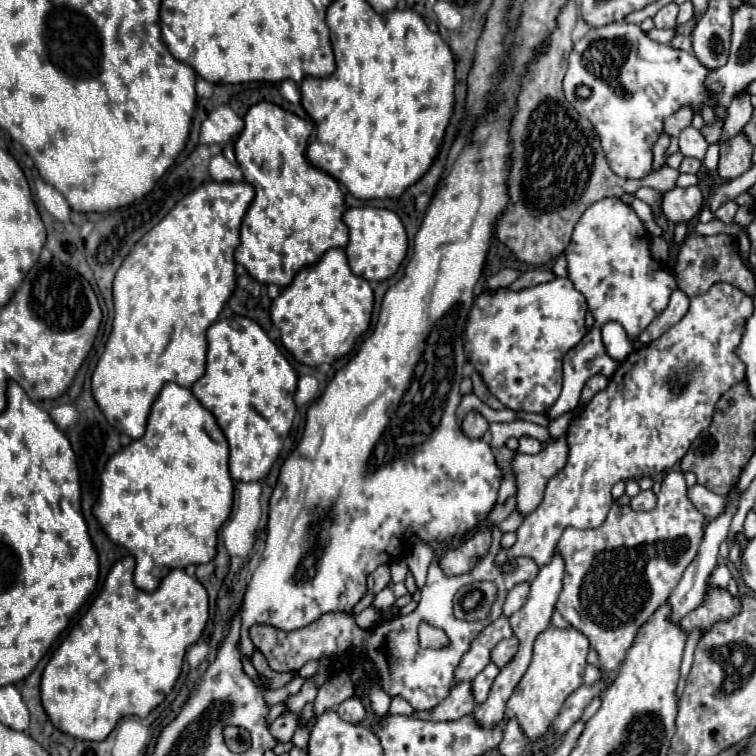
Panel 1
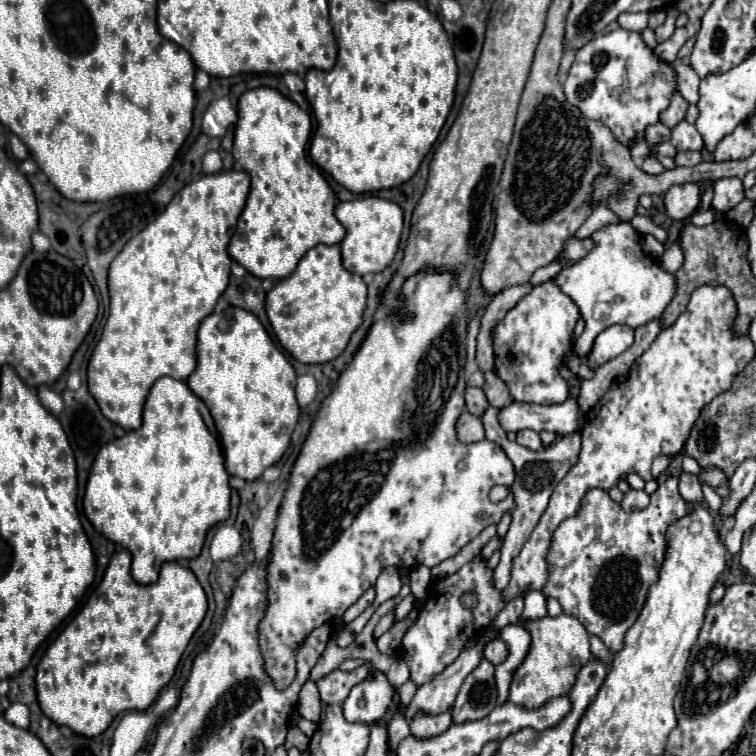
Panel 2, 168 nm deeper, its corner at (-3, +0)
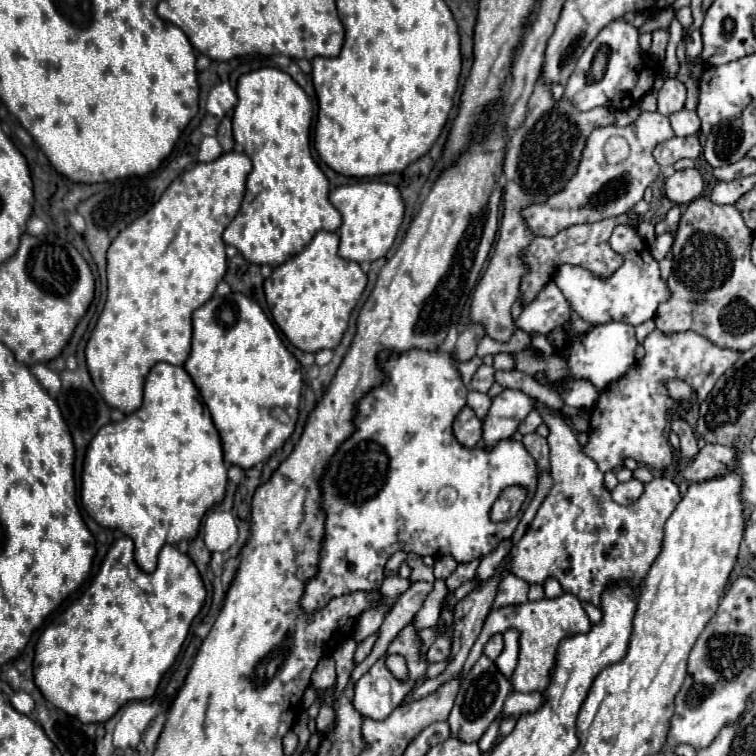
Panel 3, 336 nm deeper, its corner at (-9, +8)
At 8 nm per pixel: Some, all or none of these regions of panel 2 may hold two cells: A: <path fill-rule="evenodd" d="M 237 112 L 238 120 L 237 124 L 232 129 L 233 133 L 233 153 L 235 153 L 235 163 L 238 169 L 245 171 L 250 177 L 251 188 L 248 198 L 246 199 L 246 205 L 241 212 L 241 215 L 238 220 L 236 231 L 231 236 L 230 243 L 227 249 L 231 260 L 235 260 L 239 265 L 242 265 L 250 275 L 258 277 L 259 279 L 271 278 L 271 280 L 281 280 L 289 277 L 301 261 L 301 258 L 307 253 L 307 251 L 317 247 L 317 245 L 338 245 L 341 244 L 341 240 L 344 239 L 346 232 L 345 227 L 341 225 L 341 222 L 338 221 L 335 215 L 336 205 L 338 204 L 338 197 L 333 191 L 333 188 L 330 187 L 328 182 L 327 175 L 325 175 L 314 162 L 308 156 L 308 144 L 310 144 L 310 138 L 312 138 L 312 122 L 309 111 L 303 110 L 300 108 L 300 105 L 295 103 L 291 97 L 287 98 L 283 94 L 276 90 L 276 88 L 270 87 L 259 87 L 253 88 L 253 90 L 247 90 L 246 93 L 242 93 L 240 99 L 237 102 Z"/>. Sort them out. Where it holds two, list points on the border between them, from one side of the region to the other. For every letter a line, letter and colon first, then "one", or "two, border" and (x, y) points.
A: one

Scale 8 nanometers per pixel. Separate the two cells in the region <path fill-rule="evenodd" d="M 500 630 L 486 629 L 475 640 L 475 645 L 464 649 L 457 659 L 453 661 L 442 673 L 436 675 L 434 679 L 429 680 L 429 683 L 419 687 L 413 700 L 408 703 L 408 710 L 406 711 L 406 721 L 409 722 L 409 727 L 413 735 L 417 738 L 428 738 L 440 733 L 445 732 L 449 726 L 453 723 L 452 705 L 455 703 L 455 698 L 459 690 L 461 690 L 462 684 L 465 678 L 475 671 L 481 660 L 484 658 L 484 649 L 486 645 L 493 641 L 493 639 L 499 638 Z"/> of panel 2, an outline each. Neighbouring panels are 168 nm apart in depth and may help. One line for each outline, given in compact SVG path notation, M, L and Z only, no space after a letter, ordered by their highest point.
M486 629L475 640L475 645L464 649L442 673L436 675L429 683L419 687L413 700L408 703L406 721L410 722L419 711L436 714L452 708L455 698L465 678L475 671L484 658L486 645L499 638L500 630Z
M449 708L436 714L419 711L408 724L412 734L416 735L417 738L428 738L445 732L452 723L452 708Z

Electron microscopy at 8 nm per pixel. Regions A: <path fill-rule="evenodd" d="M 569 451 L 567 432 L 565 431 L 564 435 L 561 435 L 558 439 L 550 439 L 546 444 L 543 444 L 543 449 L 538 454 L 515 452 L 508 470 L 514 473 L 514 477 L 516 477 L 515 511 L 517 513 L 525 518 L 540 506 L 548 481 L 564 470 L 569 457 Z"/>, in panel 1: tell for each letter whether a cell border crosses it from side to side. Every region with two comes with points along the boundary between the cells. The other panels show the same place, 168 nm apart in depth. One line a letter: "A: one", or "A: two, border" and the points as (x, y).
A: one

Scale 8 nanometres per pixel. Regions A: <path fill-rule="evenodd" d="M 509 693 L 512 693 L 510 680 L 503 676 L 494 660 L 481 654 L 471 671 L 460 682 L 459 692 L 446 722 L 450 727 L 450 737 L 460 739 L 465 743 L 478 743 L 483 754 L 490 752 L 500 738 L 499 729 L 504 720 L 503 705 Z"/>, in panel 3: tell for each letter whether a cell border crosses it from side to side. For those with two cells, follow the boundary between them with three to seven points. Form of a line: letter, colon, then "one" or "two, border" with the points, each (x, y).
A: two, border (501, 714), (490, 723), (478, 742)

